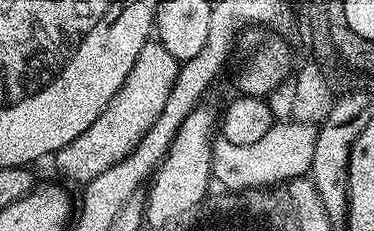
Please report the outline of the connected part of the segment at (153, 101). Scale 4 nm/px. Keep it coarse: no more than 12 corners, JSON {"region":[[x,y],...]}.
{"region":[[148,41],[105,111],[54,154],[84,185],[127,158],[179,62]]}

